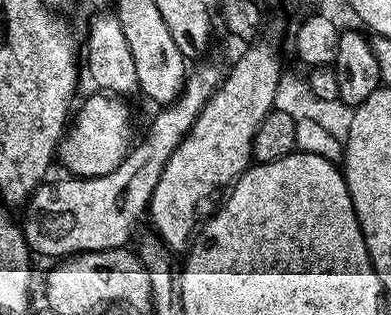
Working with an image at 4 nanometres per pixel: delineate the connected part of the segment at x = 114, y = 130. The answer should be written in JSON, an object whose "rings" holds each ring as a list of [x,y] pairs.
{"rings":[[[93,94],[97,96],[89,96],[81,104],[81,109],[76,109],[75,115],[72,117],[71,123],[68,125],[67,131],[61,137],[59,145],[59,164],[66,168],[66,173],[72,174],[74,177],[83,176],[102,176],[103,174],[111,174],[117,169],[126,156],[131,151],[131,143],[129,144],[129,112],[124,108],[120,99],[114,98],[109,94]]]}

